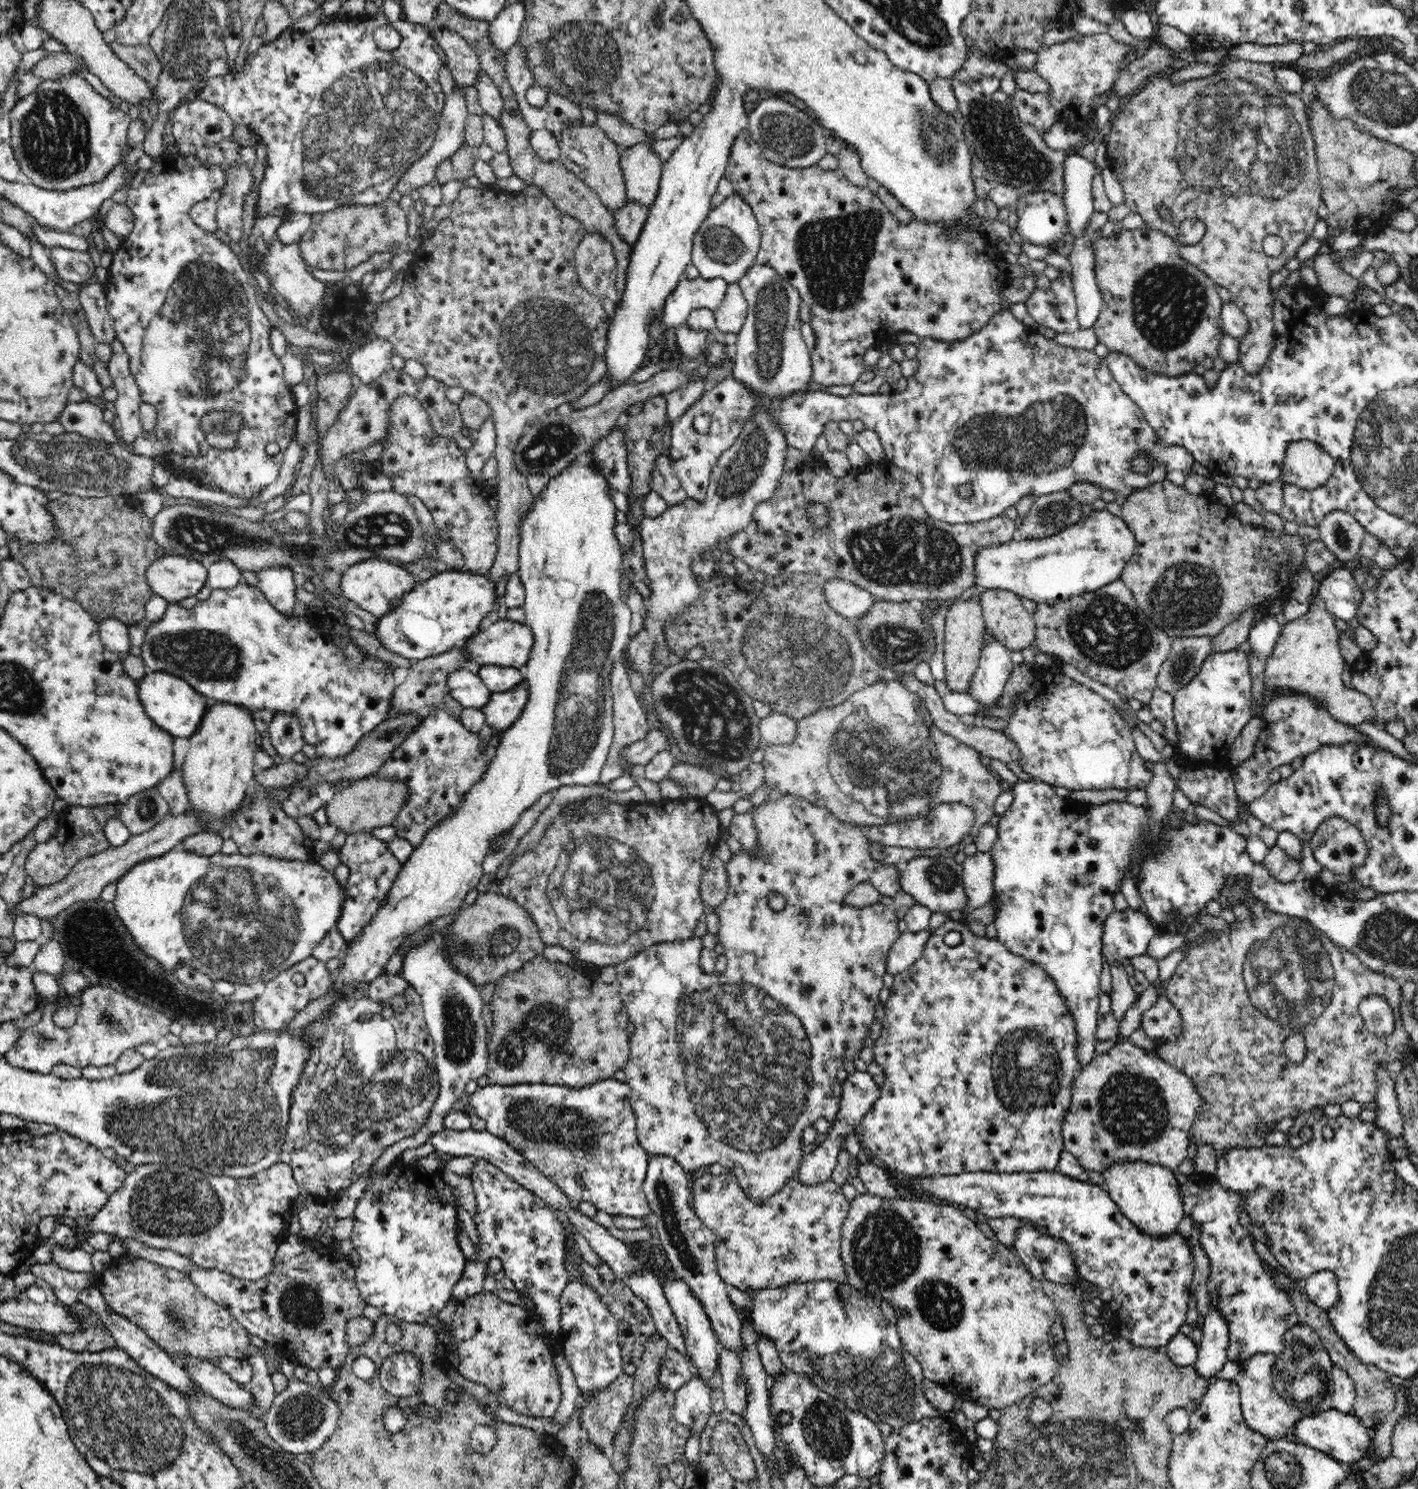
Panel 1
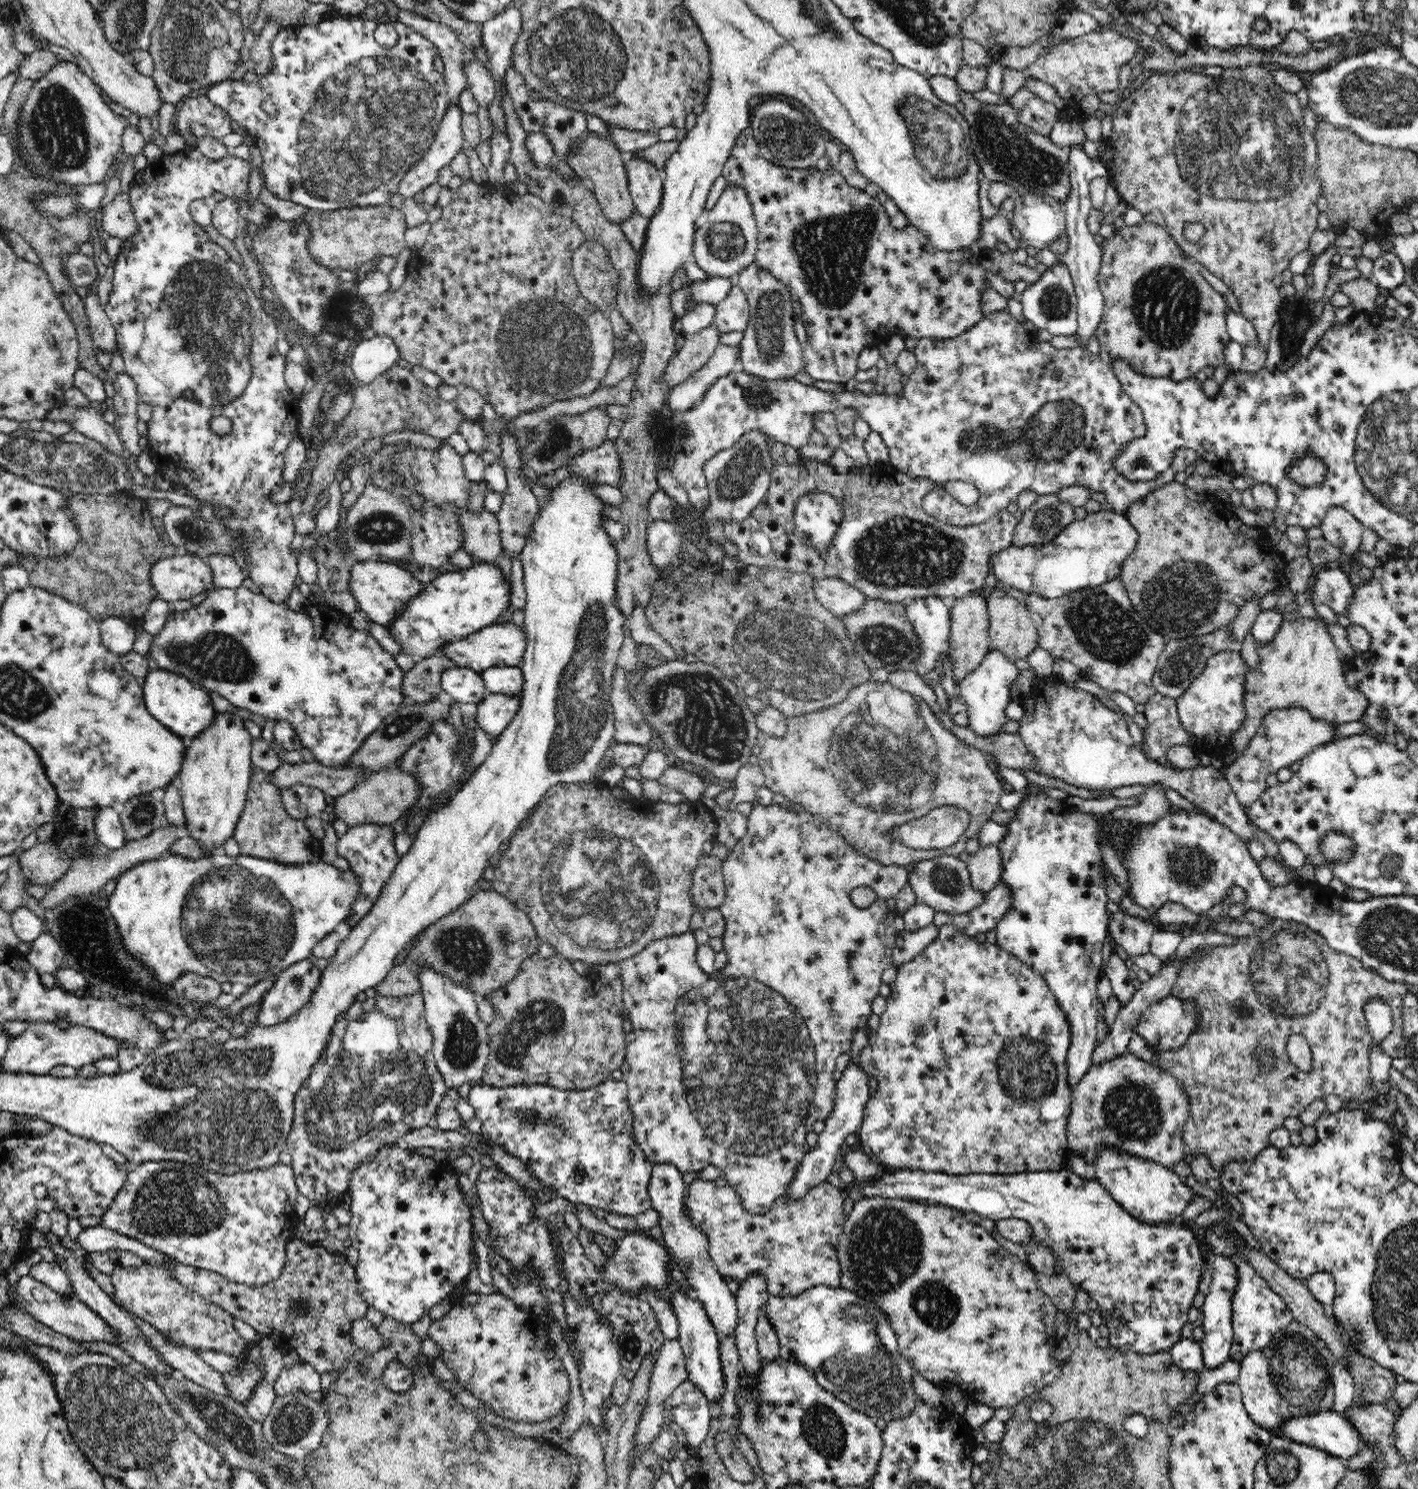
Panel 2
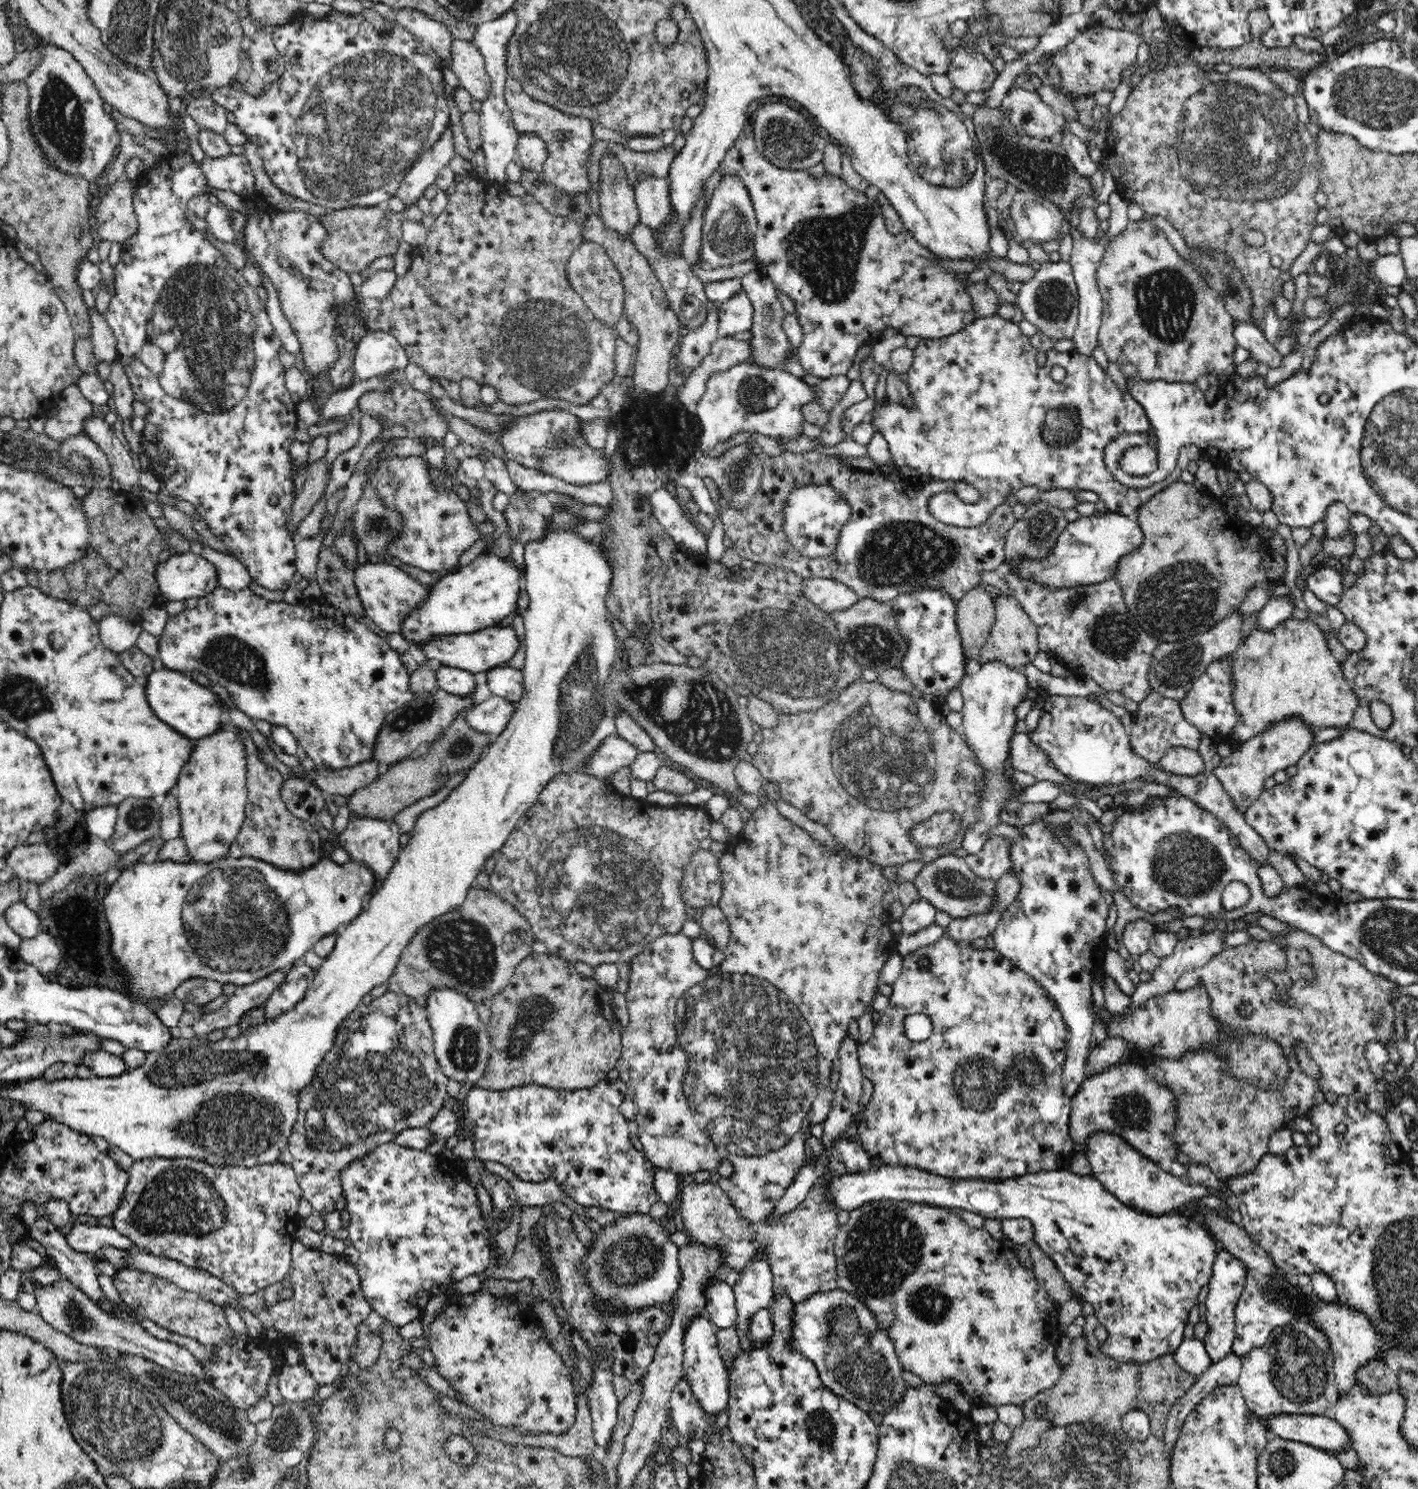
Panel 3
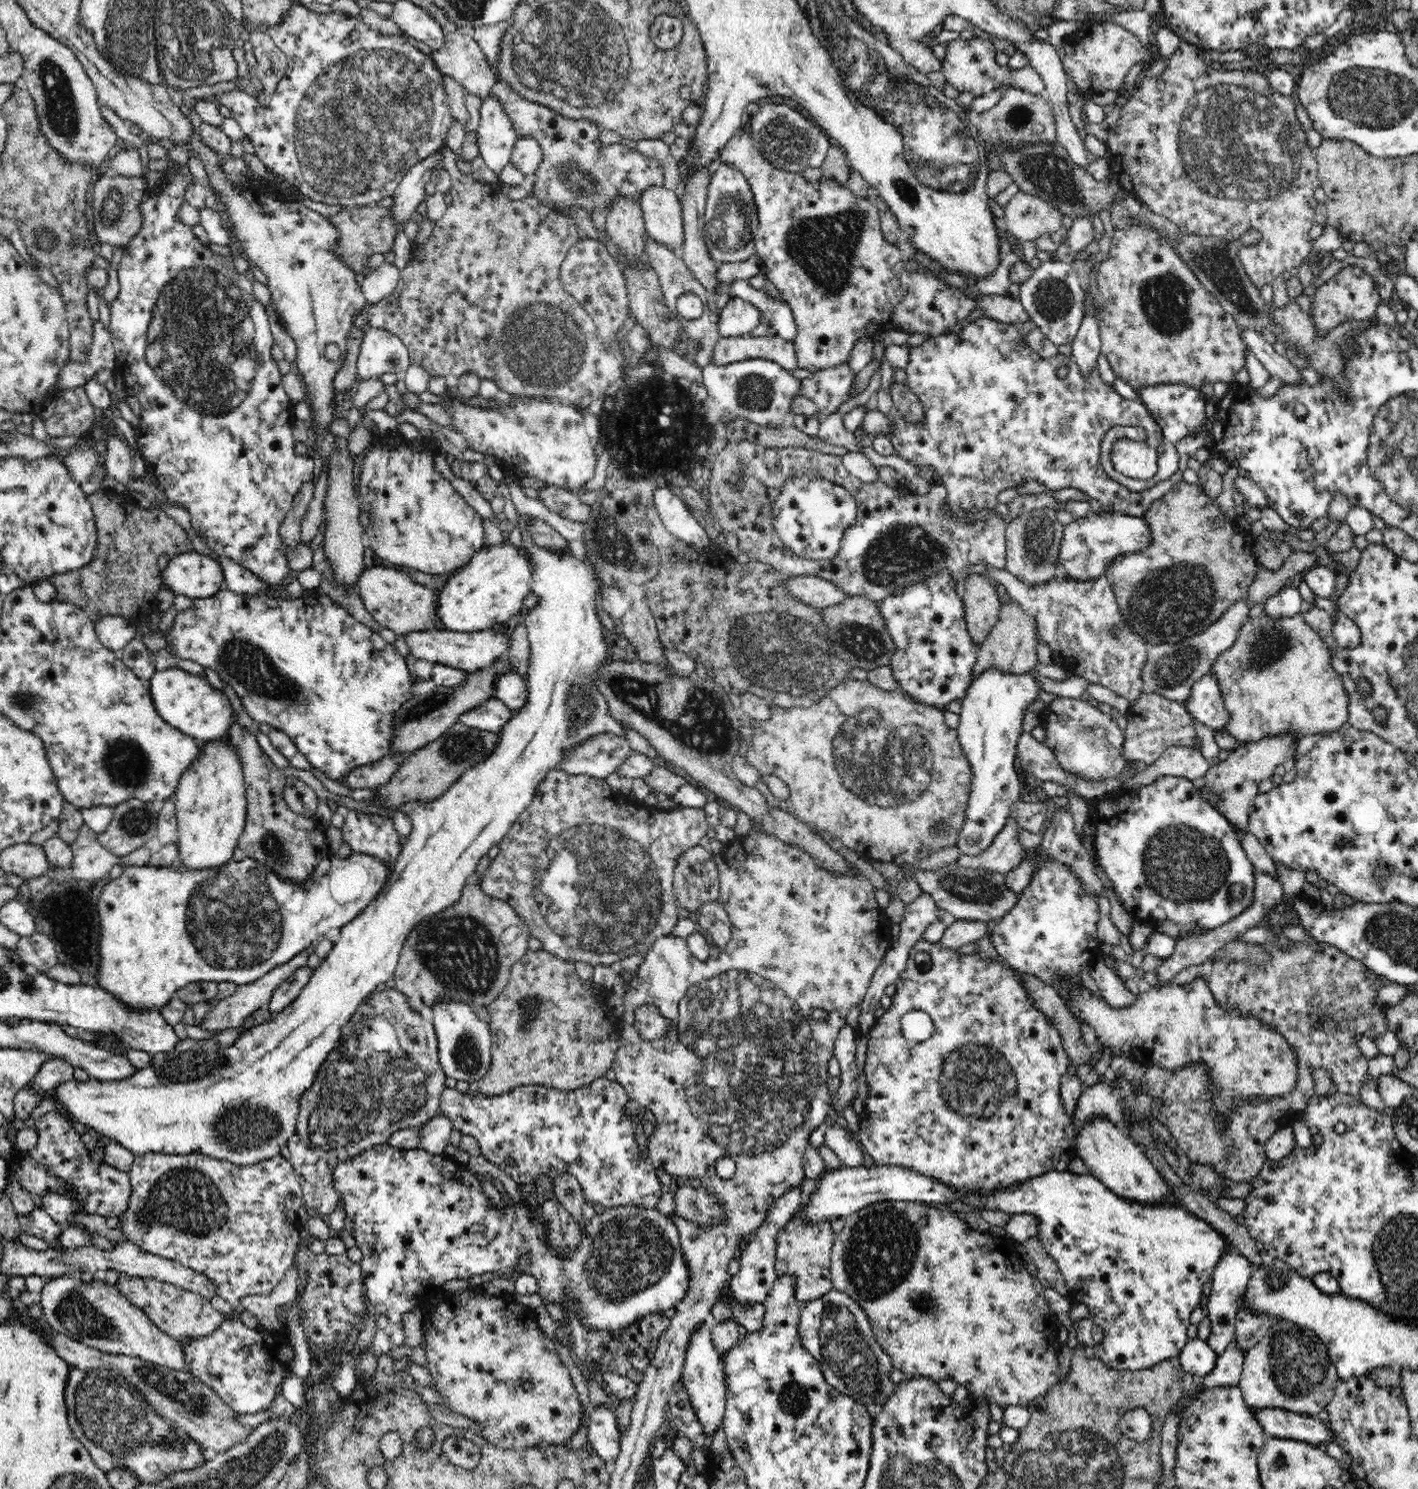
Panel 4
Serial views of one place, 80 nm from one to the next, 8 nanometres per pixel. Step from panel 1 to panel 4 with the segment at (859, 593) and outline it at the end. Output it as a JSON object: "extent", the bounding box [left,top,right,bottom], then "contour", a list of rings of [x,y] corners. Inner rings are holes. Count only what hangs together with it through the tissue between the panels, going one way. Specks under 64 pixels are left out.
{"extent":[786,575,849,610],"contour":[[[796,575],[786,578],[787,591],[802,603],[817,610],[842,604],[849,596],[832,582],[809,575]]]}

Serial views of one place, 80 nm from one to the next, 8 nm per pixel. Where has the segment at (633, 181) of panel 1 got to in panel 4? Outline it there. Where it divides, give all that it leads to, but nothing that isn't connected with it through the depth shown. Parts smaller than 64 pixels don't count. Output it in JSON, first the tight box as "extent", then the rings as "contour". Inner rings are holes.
{"extent":[639,185,684,250],"contour":[[[658,185],[648,188],[639,200],[647,236],[670,250],[682,248],[684,242],[683,215],[677,195]]]}

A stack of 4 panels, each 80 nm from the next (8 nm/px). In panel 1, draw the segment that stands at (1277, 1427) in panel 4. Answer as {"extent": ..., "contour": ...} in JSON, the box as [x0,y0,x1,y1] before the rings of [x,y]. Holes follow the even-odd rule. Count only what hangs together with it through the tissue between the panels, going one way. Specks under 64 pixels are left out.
{"extent":[1290,1408,1373,1466],"contour":[[[1330,1408],[1326,1412],[1306,1416],[1296,1421],[1290,1438],[1329,1454],[1334,1460],[1346,1466],[1370,1456],[1370,1442],[1372,1442],[1373,1434],[1369,1432],[1369,1428],[1362,1426],[1363,1423],[1364,1421],[1361,1421],[1354,1413],[1343,1413]]]}

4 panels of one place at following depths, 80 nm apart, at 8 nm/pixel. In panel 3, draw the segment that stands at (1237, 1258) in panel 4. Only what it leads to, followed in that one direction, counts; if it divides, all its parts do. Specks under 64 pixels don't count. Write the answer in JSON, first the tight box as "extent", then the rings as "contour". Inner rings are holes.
{"extent":[1203,1249,1248,1363],"contour":[[[1223,1249],[1218,1251],[1218,1256],[1214,1259],[1213,1273],[1208,1283],[1208,1295],[1205,1301],[1208,1331],[1203,1338],[1212,1363],[1220,1362],[1232,1351],[1235,1339],[1235,1308],[1246,1284],[1248,1271],[1244,1262],[1238,1260],[1233,1254]]]}

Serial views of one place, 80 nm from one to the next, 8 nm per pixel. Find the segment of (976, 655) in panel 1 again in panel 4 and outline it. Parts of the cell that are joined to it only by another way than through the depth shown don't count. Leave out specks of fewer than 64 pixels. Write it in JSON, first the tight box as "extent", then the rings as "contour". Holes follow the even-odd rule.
{"extent":[961,574,1002,645],"contour":[[[978,574],[970,575],[961,599],[969,635],[978,645],[982,645],[991,628],[998,622],[1001,611],[1002,602],[996,586],[988,578],[982,578]]]}

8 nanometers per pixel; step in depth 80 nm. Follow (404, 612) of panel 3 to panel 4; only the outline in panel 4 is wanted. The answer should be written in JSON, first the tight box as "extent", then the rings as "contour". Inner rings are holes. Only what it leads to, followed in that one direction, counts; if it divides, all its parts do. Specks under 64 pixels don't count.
{"extent":[357,565,445,636],"contour":[[[373,565],[362,572],[357,584],[357,594],[364,606],[382,627],[393,630],[397,636],[414,631],[445,630],[437,620],[436,592],[412,582],[408,574],[394,567]]]}

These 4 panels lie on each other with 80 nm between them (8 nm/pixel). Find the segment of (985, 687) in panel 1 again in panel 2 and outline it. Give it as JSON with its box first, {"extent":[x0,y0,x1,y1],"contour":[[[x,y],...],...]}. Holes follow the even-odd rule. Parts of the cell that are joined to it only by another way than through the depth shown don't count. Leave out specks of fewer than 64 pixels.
{"extent":[957,652,1018,739],"contour":[[[987,652],[978,668],[968,676],[964,676],[962,682],[957,685],[958,694],[966,701],[967,726],[982,739],[1002,734],[1002,725],[1008,720],[1004,709],[1014,700],[1010,699],[1010,686],[1016,680],[1018,672],[1016,665],[1002,652]]]}

